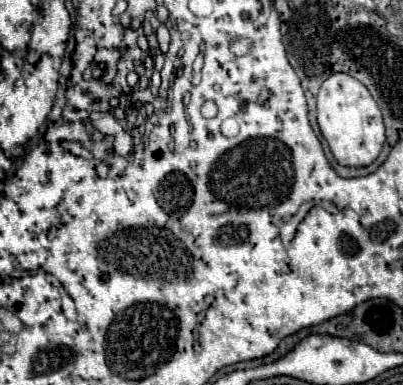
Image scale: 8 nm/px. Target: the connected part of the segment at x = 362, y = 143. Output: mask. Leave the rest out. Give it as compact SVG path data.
M331 73L317 95L317 121L323 137L327 139L335 159L341 165L361 167L377 159L385 143L385 125L381 109L371 97L369 89L349 73Z

